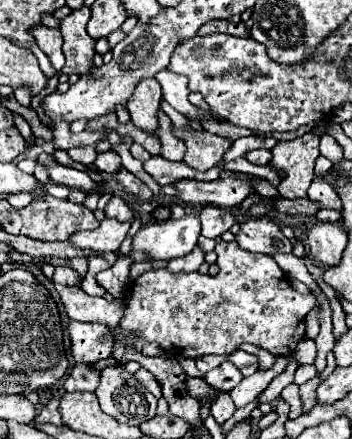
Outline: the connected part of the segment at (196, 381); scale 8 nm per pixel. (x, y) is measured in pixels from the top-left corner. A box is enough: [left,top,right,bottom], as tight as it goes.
[185,376,223,402]

